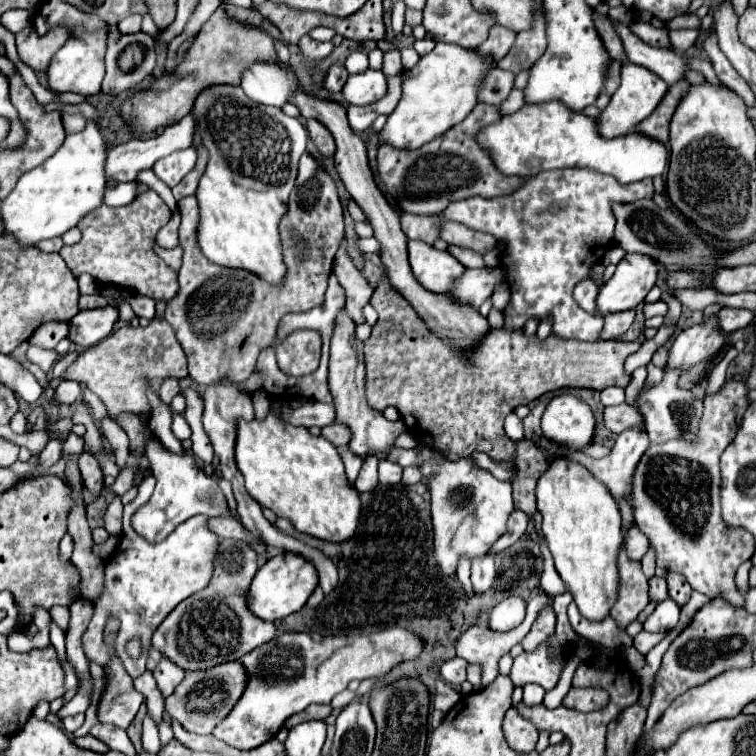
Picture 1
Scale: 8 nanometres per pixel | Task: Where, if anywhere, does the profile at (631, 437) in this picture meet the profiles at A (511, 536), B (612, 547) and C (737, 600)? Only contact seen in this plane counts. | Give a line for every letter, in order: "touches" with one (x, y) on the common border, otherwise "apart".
A: apart
B: touches (603, 484)
C: touches (632, 481)

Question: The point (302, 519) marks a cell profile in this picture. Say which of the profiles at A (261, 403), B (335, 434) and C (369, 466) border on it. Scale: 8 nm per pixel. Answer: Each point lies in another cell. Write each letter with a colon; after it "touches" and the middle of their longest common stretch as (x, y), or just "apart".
A: touches (265, 417)
B: touches (330, 442)
C: touches (355, 488)

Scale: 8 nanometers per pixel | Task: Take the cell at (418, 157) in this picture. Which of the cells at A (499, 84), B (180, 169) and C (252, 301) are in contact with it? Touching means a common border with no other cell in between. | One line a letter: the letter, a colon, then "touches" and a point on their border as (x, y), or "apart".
A: touches (488, 104)
B: apart
C: apart

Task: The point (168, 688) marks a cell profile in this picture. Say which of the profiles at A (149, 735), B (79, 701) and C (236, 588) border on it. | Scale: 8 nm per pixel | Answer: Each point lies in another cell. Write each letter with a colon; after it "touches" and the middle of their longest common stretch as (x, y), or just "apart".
A: apart
B: apart
C: touches (174, 663)

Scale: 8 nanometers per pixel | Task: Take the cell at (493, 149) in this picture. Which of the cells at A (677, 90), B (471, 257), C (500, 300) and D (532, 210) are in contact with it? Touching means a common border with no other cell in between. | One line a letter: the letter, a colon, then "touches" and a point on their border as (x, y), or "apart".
A: touches (649, 137)
B: apart
C: apart
D: touches (593, 170)

